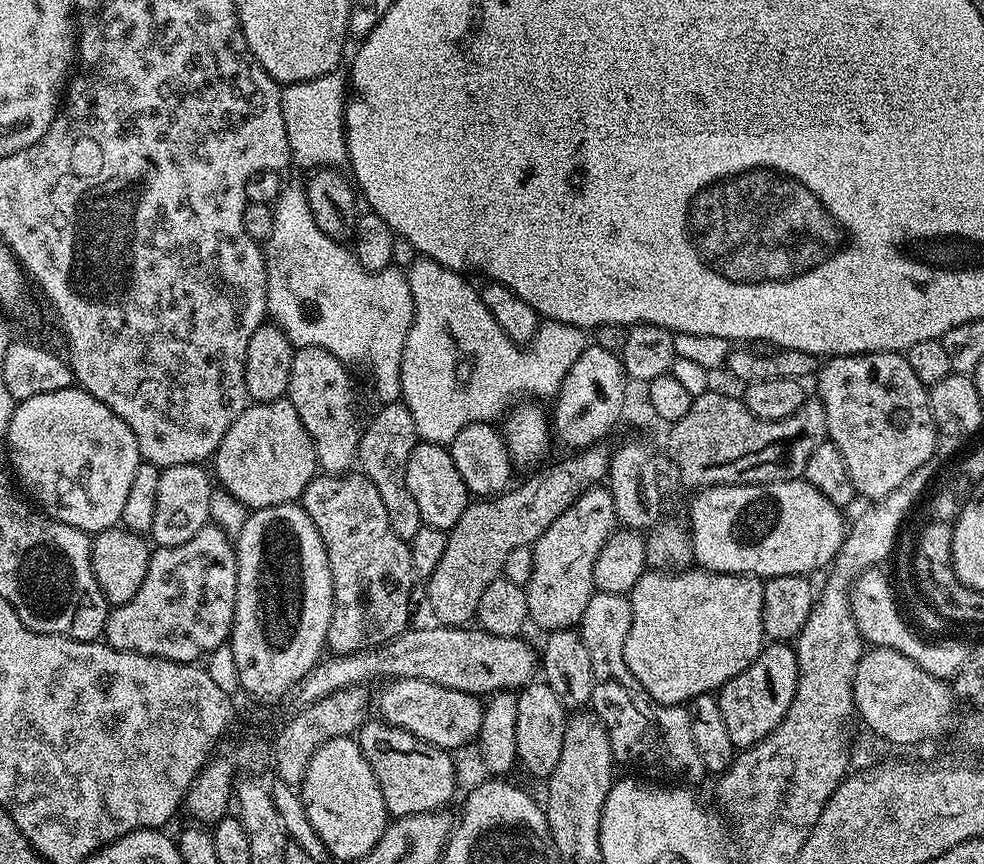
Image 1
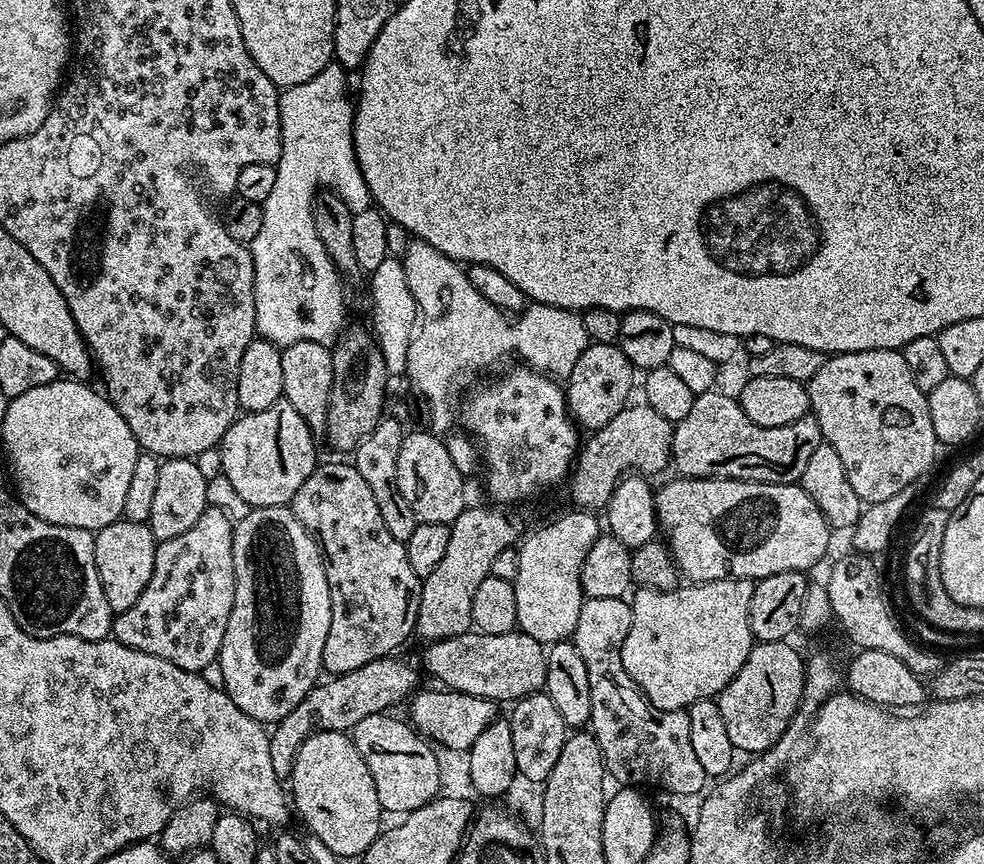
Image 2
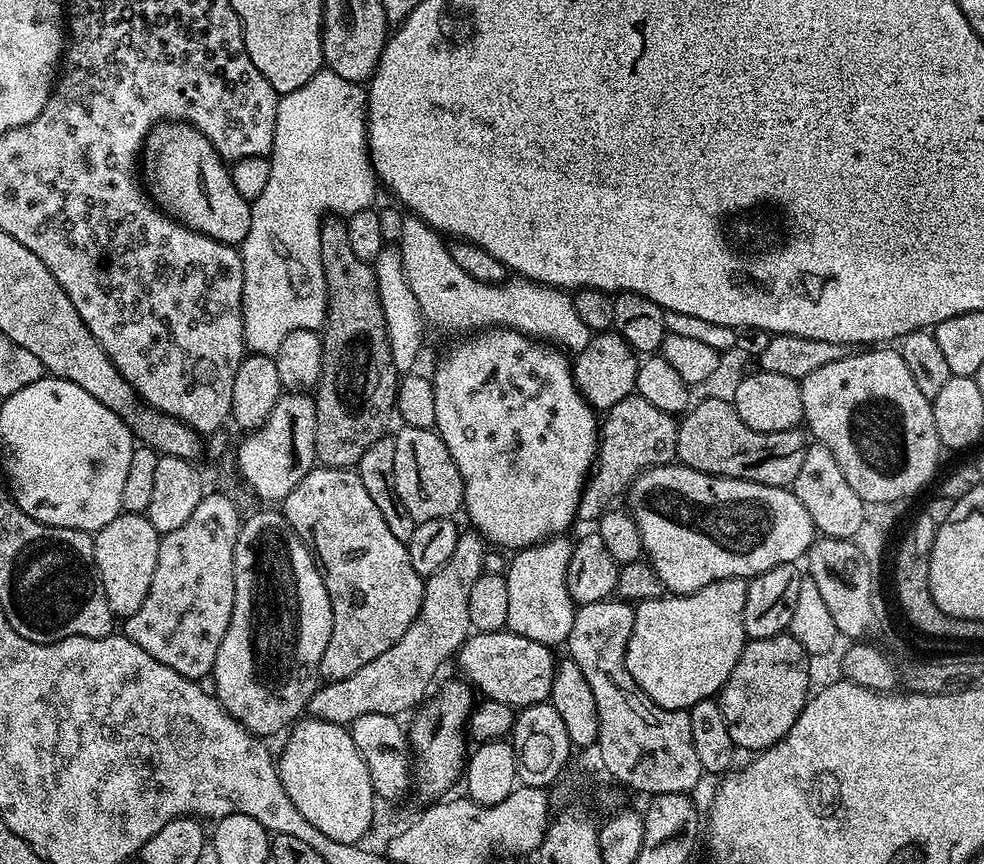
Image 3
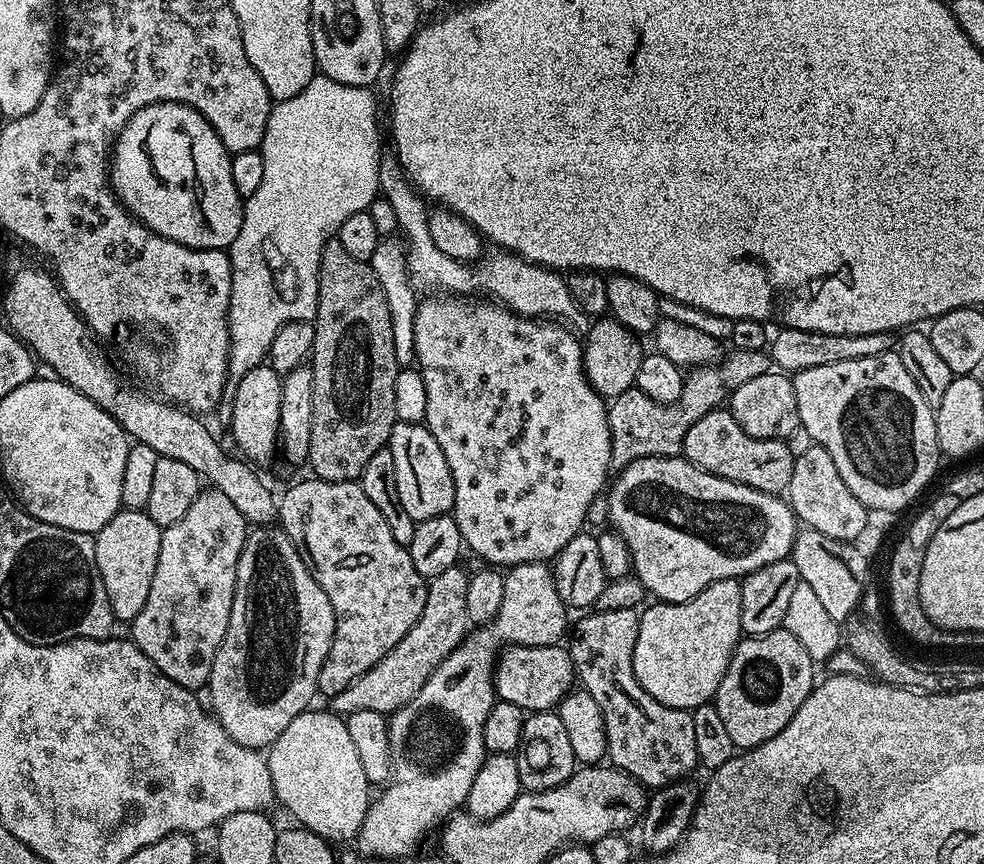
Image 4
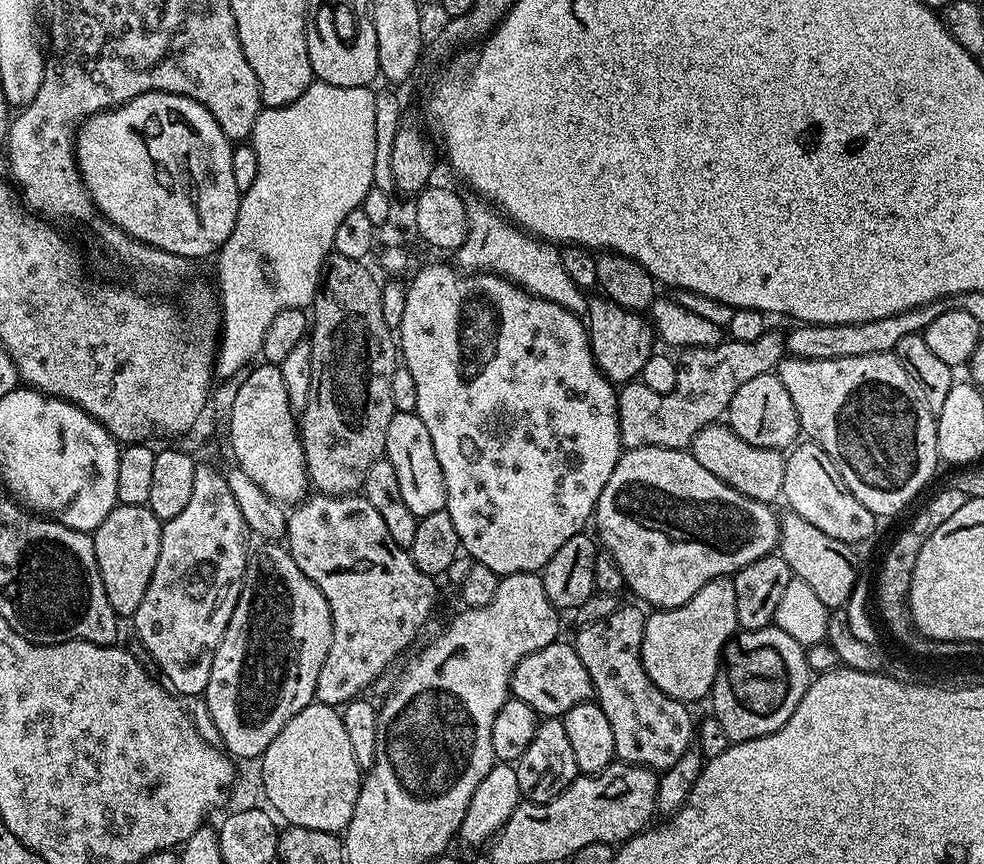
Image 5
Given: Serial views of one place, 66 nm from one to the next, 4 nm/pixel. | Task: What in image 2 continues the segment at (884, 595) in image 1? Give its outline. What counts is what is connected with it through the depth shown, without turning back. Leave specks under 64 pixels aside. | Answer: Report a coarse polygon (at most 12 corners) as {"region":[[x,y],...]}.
{"region":[[871,555],[826,579],[835,623],[856,643],[931,678],[942,660],[896,625]]}

